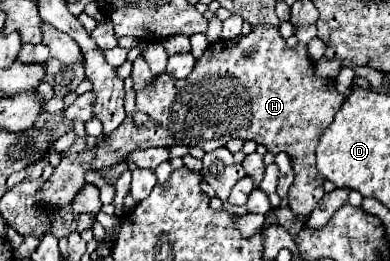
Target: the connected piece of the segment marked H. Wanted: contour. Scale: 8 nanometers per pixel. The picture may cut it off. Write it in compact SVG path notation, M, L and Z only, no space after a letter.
M258 25L238 39L220 39L212 43L186 79L174 79L166 73L156 77L152 85L136 95L136 111L146 113L148 121L136 125L132 115L128 115L116 131L98 139L96 155L90 151L78 155L64 153L60 165L38 189L34 199L40 213L56 211L70 203L82 187L86 169L122 163L134 149L198 145L204 151L214 151L230 139L254 139L266 145L270 153L284 151L292 157L294 183L288 191L288 207L304 221L324 197L324 179L314 167L314 151L342 103L344 95L338 93L336 83L314 75L306 45L288 47L276 27Z

